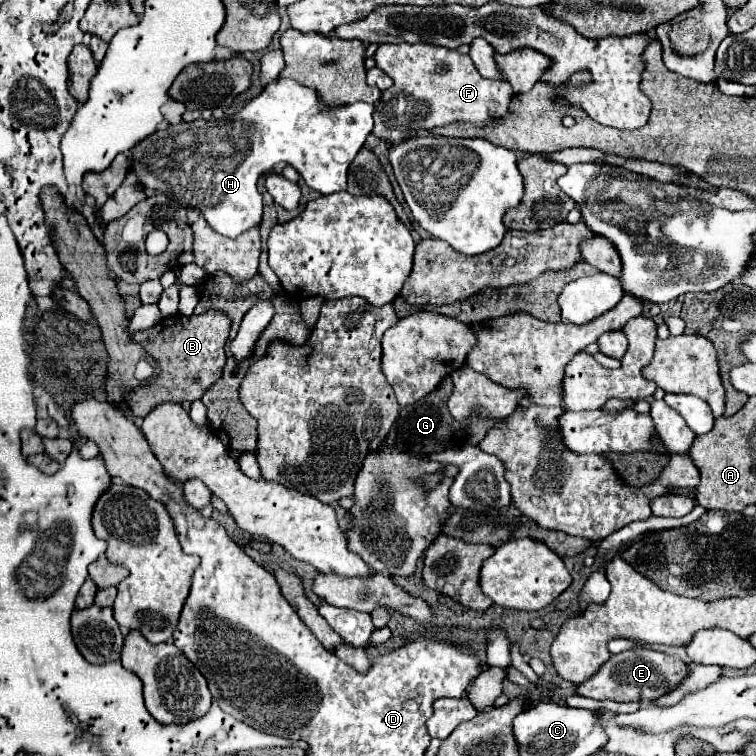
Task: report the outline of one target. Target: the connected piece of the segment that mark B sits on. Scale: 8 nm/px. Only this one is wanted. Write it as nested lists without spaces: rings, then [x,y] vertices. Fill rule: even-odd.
[[[206,311],[202,315],[182,315],[176,313],[172,317],[166,317],[158,321],[154,327],[138,331],[134,335],[134,341],[138,341],[160,365],[162,373],[154,383],[148,383],[142,387],[142,391],[136,391],[130,397],[130,411],[136,417],[146,417],[154,407],[166,401],[182,403],[182,401],[196,401],[200,399],[220,377],[226,363],[224,345],[228,341],[230,333],[230,317],[226,317],[222,311]]]

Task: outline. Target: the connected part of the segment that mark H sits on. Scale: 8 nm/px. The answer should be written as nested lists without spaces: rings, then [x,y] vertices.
[[[276,79],[256,99],[252,99],[248,105],[244,105],[230,117],[222,117],[218,121],[182,121],[178,125],[168,125],[164,131],[156,131],[146,139],[138,141],[132,147],[130,171],[138,177],[138,183],[142,187],[154,191],[158,189],[160,193],[170,195],[170,199],[182,203],[184,207],[202,211],[214,231],[226,237],[234,237],[260,223],[262,195],[258,195],[256,181],[264,171],[270,171],[276,165],[290,163],[302,175],[308,187],[324,195],[346,191],[348,165],[366,143],[366,137],[372,133],[372,111],[374,107],[364,101],[350,103],[344,107],[324,107],[320,103],[320,97],[314,91],[310,93],[310,87],[304,87],[294,79]]]

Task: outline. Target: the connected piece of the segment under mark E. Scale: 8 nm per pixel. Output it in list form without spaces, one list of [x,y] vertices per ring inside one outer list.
[[[650,647],[628,649],[612,655],[592,677],[576,685],[576,693],[596,701],[640,701],[640,699],[658,699],[660,695],[672,691],[688,675],[688,665],[676,657]]]

